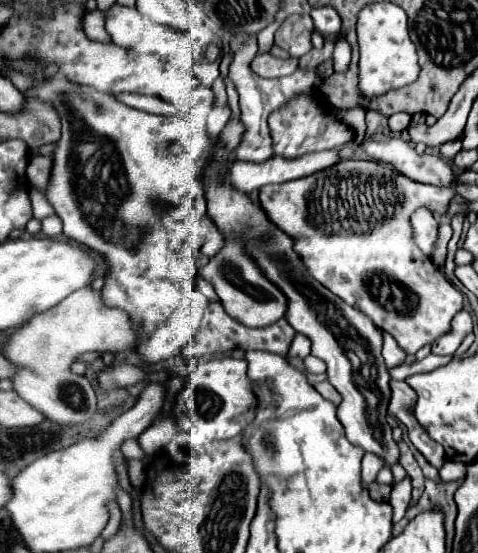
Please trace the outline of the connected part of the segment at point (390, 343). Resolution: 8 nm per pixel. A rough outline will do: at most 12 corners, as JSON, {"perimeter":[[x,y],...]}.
{"perimeter":[[383,333],[383,359],[387,369],[401,365],[407,353]]}

